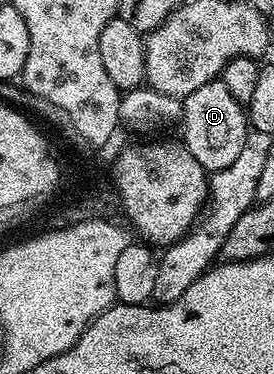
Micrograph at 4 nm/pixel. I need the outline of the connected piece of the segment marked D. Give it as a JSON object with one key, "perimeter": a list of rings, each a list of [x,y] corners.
{"perimeter":[[[222,78],[209,81],[201,85],[201,89],[193,89],[182,101],[183,136],[181,142],[184,147],[197,157],[204,171],[210,173],[225,169],[241,154],[245,145],[245,137],[249,130],[249,120],[244,104],[239,103],[229,89],[225,89]]]}

